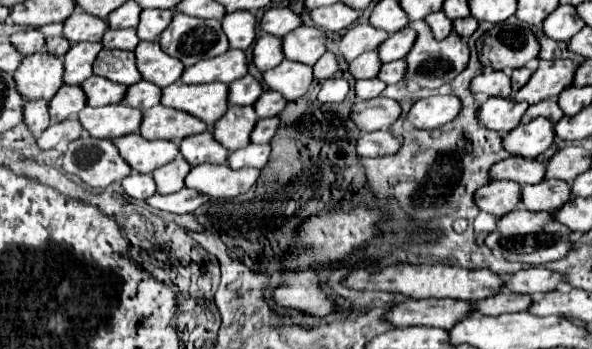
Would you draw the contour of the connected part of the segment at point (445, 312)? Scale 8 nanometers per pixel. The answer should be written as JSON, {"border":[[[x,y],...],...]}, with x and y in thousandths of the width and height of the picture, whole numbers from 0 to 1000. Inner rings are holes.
{"border":[[[689,857],[666,874],[652,897],[652,920],[666,937],[689,937],[689,931],[723,931],[723,937],[747,937],[760,943],[777,914],[797,897],[797,868],[791,862],[767,862],[767,857]]]}

